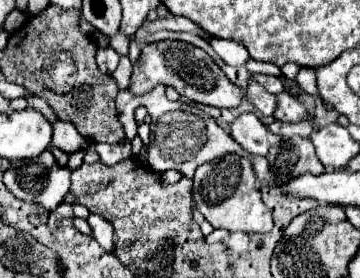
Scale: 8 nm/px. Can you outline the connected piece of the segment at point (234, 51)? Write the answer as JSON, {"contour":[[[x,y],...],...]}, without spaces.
{"contour":[[[210,38],[212,48],[222,56],[222,60],[230,66],[244,66],[248,62],[248,50],[234,42],[234,40],[222,40],[222,38]]]}

